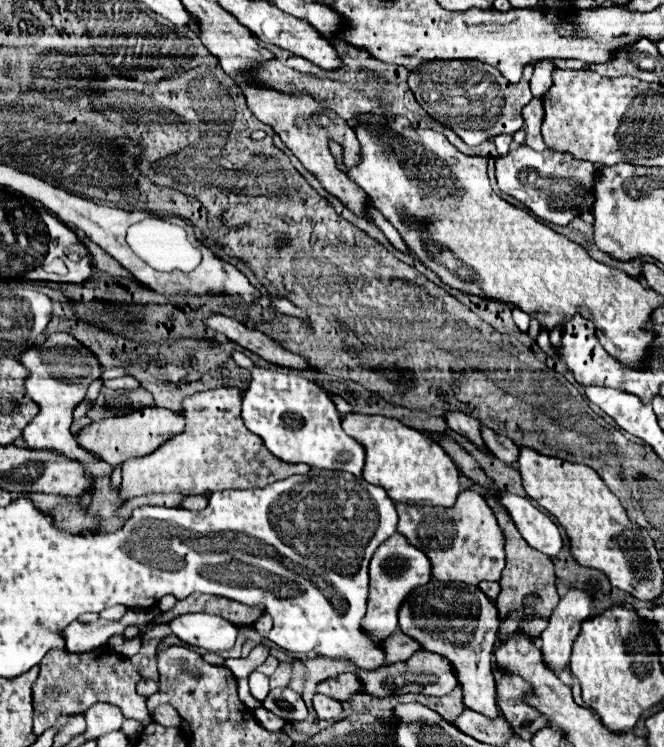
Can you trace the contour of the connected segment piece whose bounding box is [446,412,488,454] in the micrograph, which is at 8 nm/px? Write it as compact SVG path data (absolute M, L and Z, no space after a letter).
M448 412L448 414L446 414L446 422L448 422L448 426L450 426L456 434L468 438L468 440L474 442L484 454L488 454L488 448L486 448L486 444L484 444L484 440L482 440L482 434L480 434L480 422L478 422L478 420L474 420L472 416L468 416L468 414L464 414L464 412Z

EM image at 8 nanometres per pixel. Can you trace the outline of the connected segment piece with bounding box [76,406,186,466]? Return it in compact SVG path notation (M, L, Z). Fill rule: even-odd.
M154 406L154 408L136 410L136 412L126 414L126 416L104 418L100 422L94 422L88 428L84 428L76 440L82 448L100 454L102 460L106 460L110 466L118 466L130 458L138 458L138 456L146 456L146 454L154 452L166 440L174 438L174 434L182 434L184 426L186 424L182 420L182 414Z

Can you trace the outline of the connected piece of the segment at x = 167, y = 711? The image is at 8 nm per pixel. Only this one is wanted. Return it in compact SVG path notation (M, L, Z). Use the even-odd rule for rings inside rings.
M160 704L160 708L154 708L154 722L162 724L162 726L182 726L182 718L178 716L178 712L172 706Z

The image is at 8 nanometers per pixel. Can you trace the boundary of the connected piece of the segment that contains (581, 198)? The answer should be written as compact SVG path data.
M518 146L506 156L496 158L496 180L500 192L522 202L538 218L560 226L568 226L582 212L590 212L594 204L594 176L598 176L598 168L592 162L582 162L550 148L534 152L530 146Z

